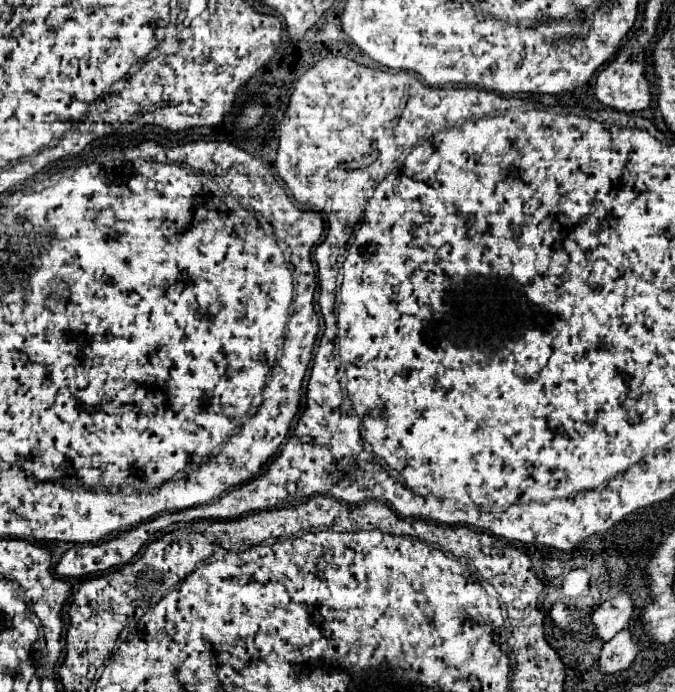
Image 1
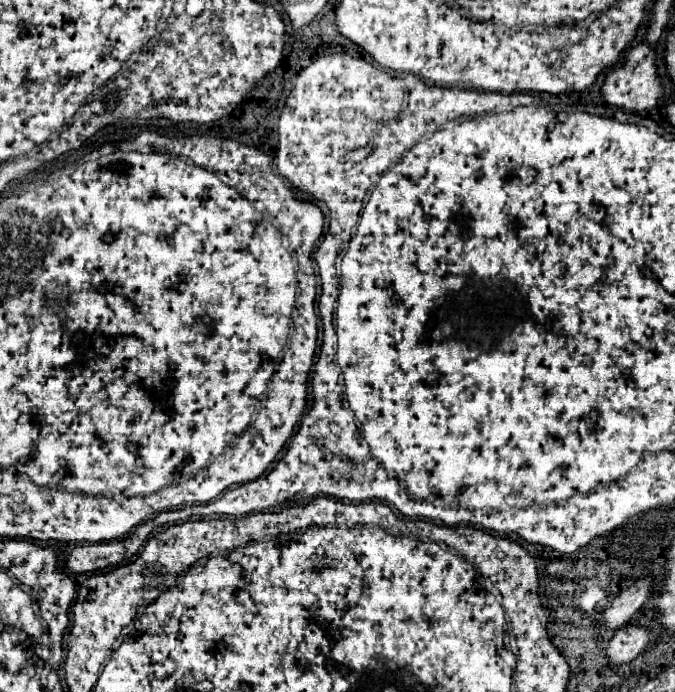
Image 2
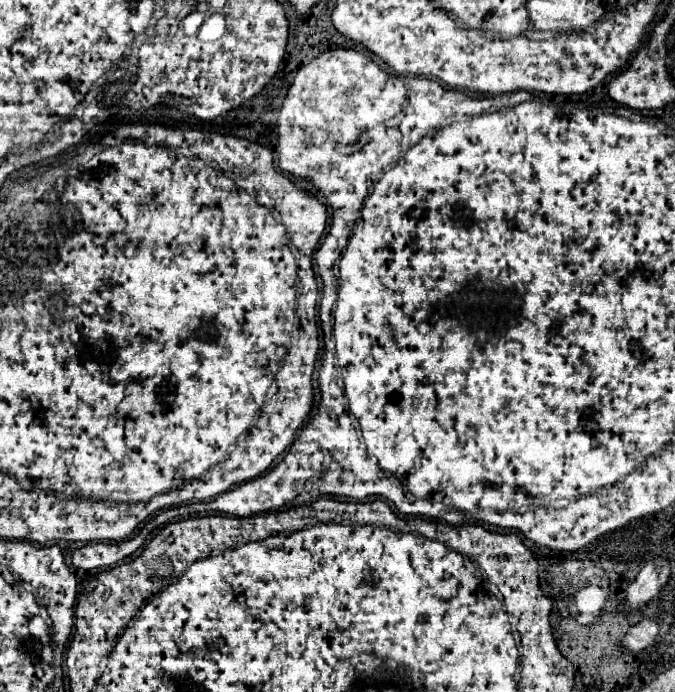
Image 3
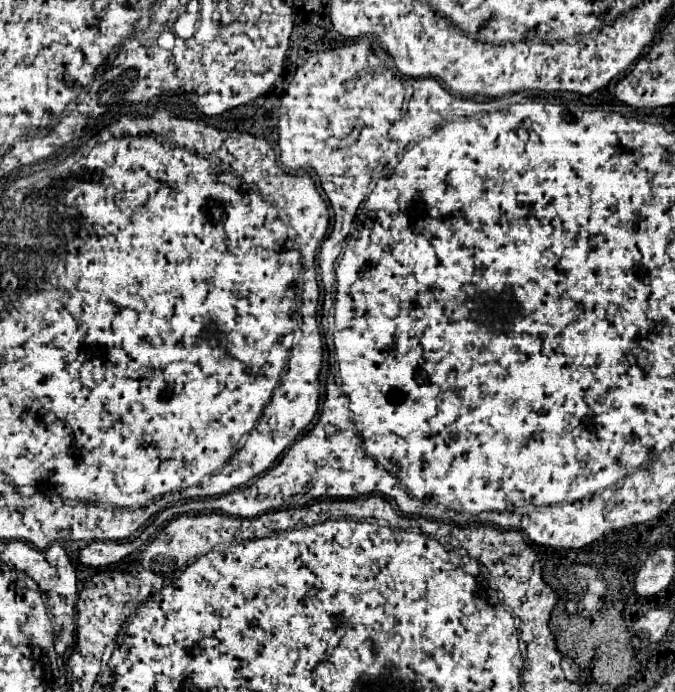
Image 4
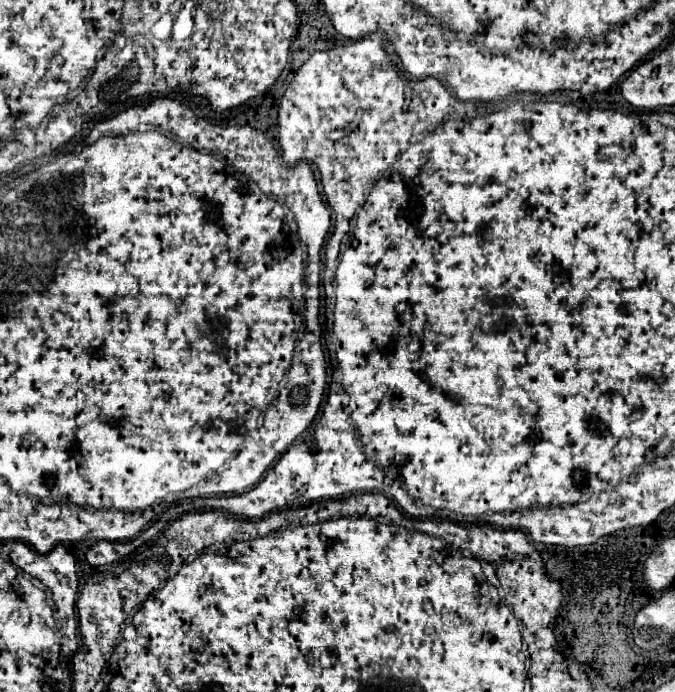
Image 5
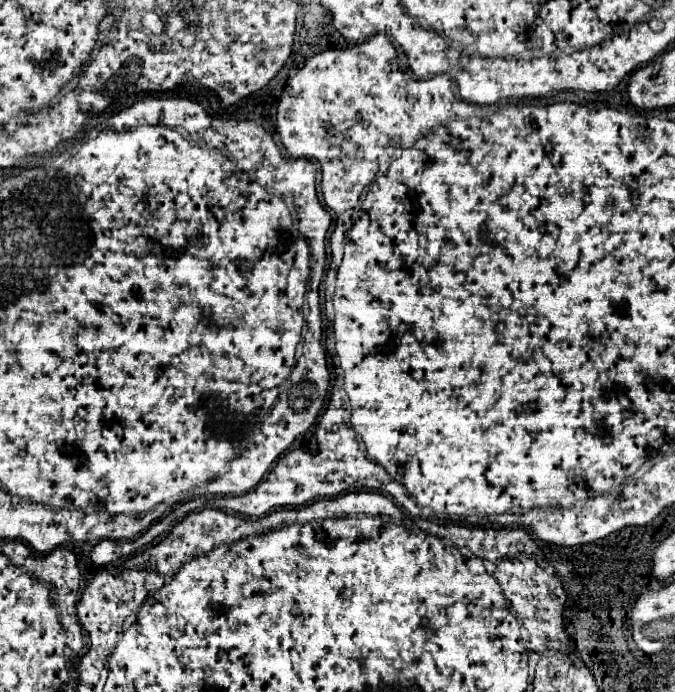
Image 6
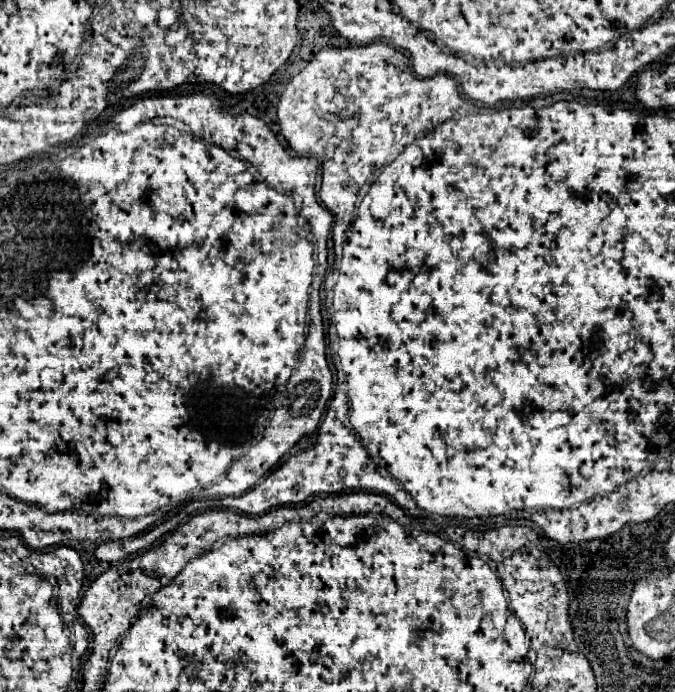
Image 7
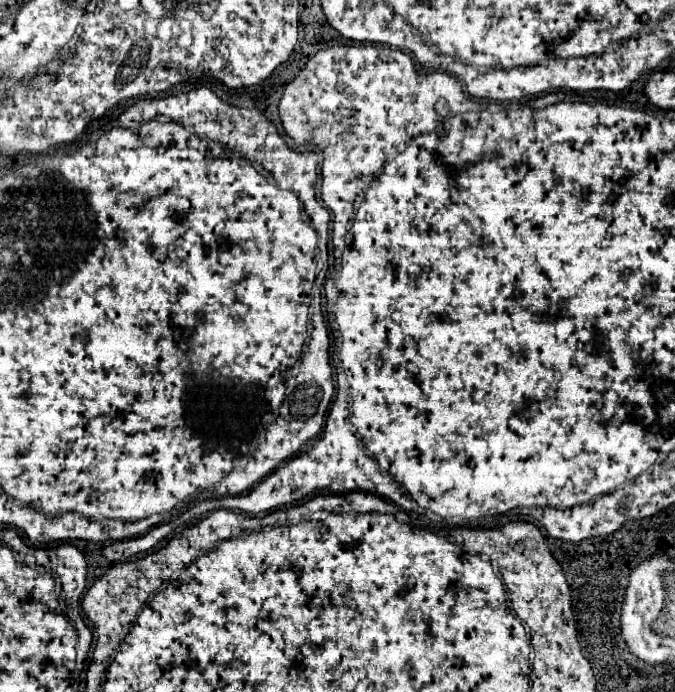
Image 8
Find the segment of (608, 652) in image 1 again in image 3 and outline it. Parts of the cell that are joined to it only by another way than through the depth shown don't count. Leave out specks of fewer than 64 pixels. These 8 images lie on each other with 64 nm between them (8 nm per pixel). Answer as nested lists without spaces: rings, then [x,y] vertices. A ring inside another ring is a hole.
[[[646,618],[634,626],[630,626],[630,630],[626,632],[626,636],[622,636],[620,646],[632,654],[642,652],[650,642],[654,642],[656,634],[658,634],[658,620],[656,618]]]

